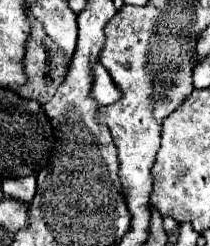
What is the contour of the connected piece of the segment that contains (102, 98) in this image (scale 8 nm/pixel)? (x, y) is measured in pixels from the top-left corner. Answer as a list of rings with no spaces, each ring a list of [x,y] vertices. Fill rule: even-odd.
[[[101,64],[95,66],[95,82],[93,82],[93,88],[91,88],[91,96],[101,106],[109,106],[109,104],[113,104],[121,98],[121,90],[117,90],[117,86],[113,86],[109,72]]]

